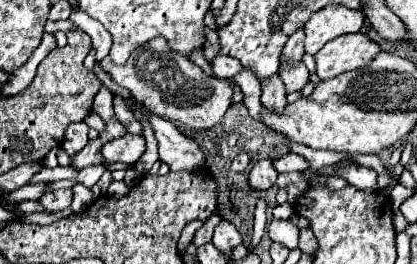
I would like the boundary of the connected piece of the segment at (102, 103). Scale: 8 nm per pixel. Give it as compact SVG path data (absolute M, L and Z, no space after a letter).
M102 83L100 91L94 99L92 111L100 115L103 120L114 117L113 97L113 93Z

